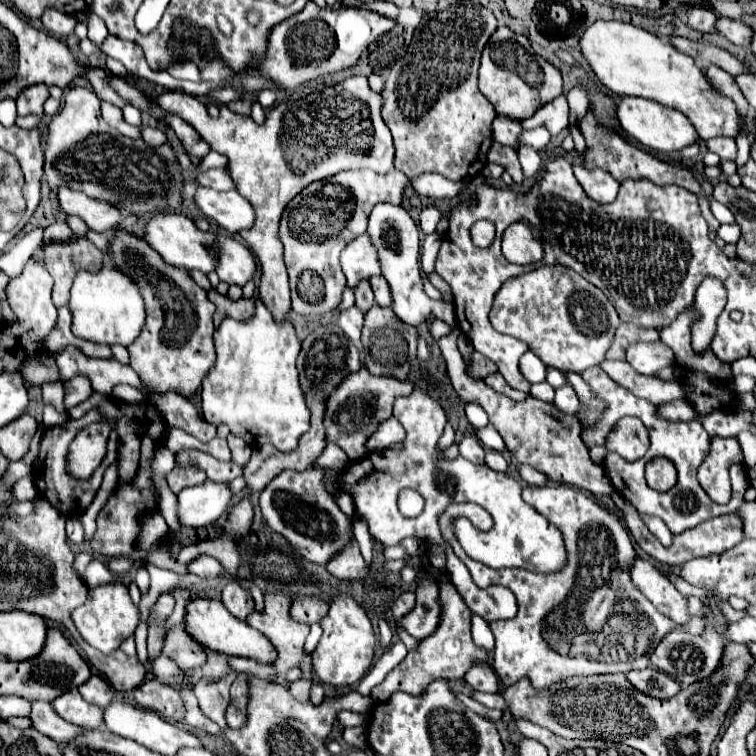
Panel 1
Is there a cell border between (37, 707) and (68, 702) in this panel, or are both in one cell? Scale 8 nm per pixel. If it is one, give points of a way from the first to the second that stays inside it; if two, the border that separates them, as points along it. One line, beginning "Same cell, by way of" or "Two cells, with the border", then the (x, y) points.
Two cells, with the border (51, 702), (55, 713), (59, 717), (62, 717), (69, 723), (73, 723), (73, 725), (82, 727), (82, 730)

